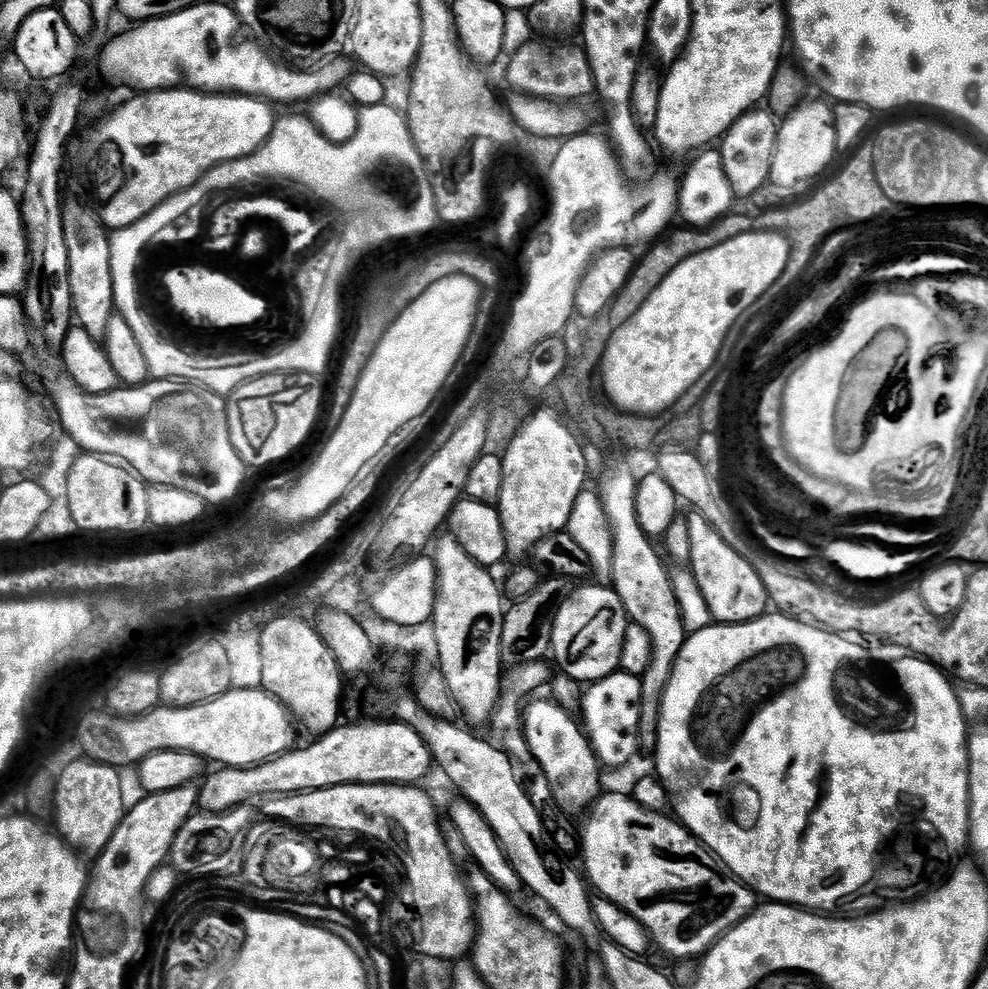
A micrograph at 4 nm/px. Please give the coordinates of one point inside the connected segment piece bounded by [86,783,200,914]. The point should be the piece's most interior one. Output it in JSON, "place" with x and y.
{"place":[143,842]}

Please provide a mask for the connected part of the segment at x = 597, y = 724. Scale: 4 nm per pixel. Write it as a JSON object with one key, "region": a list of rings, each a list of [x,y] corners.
{"region":[[[617,670],[604,680],[587,685],[582,724],[601,765],[620,768],[635,758],[636,751],[641,751],[641,687],[641,677],[631,676],[623,670]]]}

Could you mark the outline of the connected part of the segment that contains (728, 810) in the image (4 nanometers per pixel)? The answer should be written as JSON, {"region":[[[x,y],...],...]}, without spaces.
{"region":[[[765,614],[758,620],[749,620],[747,624],[722,624],[713,623],[700,632],[691,633],[684,643],[684,648],[677,656],[677,660],[672,667],[672,675],[665,687],[664,698],[660,703],[659,731],[656,733],[656,746],[654,756],[656,756],[655,775],[658,777],[664,789],[668,791],[668,798],[671,807],[676,807],[675,815],[679,823],[683,824],[736,879],[751,887],[752,891],[761,897],[777,904],[791,904],[797,908],[805,910],[832,910],[836,908],[836,903],[840,901],[840,896],[848,896],[848,892],[856,892],[868,876],[872,876],[872,856],[876,856],[876,844],[888,837],[892,832],[894,824],[901,815],[900,807],[903,804],[910,805],[913,809],[925,807],[927,809],[928,821],[932,822],[934,830],[939,830],[943,836],[948,836],[952,844],[967,845],[970,840],[970,825],[968,823],[968,738],[970,728],[967,728],[964,712],[960,708],[960,698],[957,689],[952,689],[953,681],[935,663],[924,658],[908,656],[906,660],[896,660],[889,668],[875,668],[872,660],[868,657],[868,652],[860,644],[855,644],[852,640],[847,640],[844,636],[839,636],[836,632],[828,632],[827,627],[815,628],[809,624],[803,624],[797,620],[783,614]]]}

